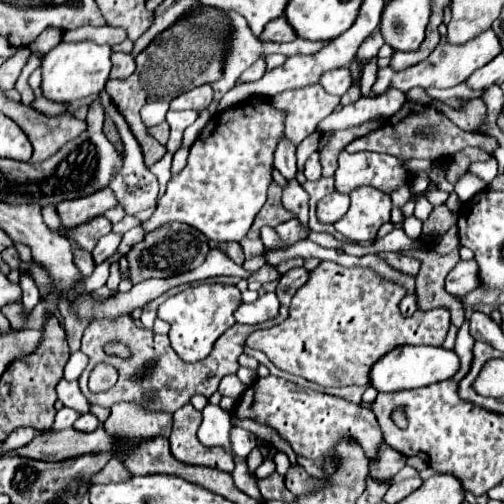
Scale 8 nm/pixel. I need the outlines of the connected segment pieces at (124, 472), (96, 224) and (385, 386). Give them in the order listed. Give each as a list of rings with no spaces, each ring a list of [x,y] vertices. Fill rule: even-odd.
[[[111,460],[109,466],[105,466],[101,470],[101,474],[93,476],[93,484],[109,484],[109,482],[121,482],[121,480],[129,480],[133,474],[129,474],[129,470],[119,462],[119,460]]]
[[[99,216],[91,222],[87,222],[85,226],[77,226],[77,228],[61,228],[61,236],[71,236],[75,240],[75,244],[81,248],[81,250],[87,250],[91,252],[95,248],[95,244],[99,242],[101,236],[109,234],[111,232],[111,222],[105,218],[105,216]]]
[[[397,346],[389,354],[383,354],[369,372],[371,386],[379,392],[397,392],[409,388],[429,386],[451,378],[459,370],[459,358],[453,350],[433,348],[433,346]]]

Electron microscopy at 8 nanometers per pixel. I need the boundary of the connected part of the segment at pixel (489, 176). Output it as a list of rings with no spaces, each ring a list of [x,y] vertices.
[[[493,158],[489,162],[473,162],[469,166],[469,172],[475,174],[475,176],[479,176],[481,180],[485,180],[489,184],[495,178],[495,174],[497,174],[497,160]]]

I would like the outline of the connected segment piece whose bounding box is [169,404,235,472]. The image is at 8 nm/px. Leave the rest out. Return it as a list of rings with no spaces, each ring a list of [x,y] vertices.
[[[191,404],[173,414],[173,432],[169,436],[171,454],[183,462],[193,466],[211,466],[217,470],[231,472],[233,470],[233,456],[223,448],[207,448],[197,440],[197,428],[201,424],[201,412],[195,410]]]

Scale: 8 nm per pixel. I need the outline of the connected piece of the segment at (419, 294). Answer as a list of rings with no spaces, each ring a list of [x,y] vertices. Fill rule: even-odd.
[[[427,246],[419,252],[405,252],[405,254],[421,260],[421,268],[415,276],[417,310],[433,310],[439,306],[447,306],[451,310],[451,324],[459,328],[463,324],[463,306],[455,296],[447,294],[443,288],[445,276],[459,262],[459,252],[453,250],[451,254],[439,256],[437,252],[431,250],[431,246]]]

